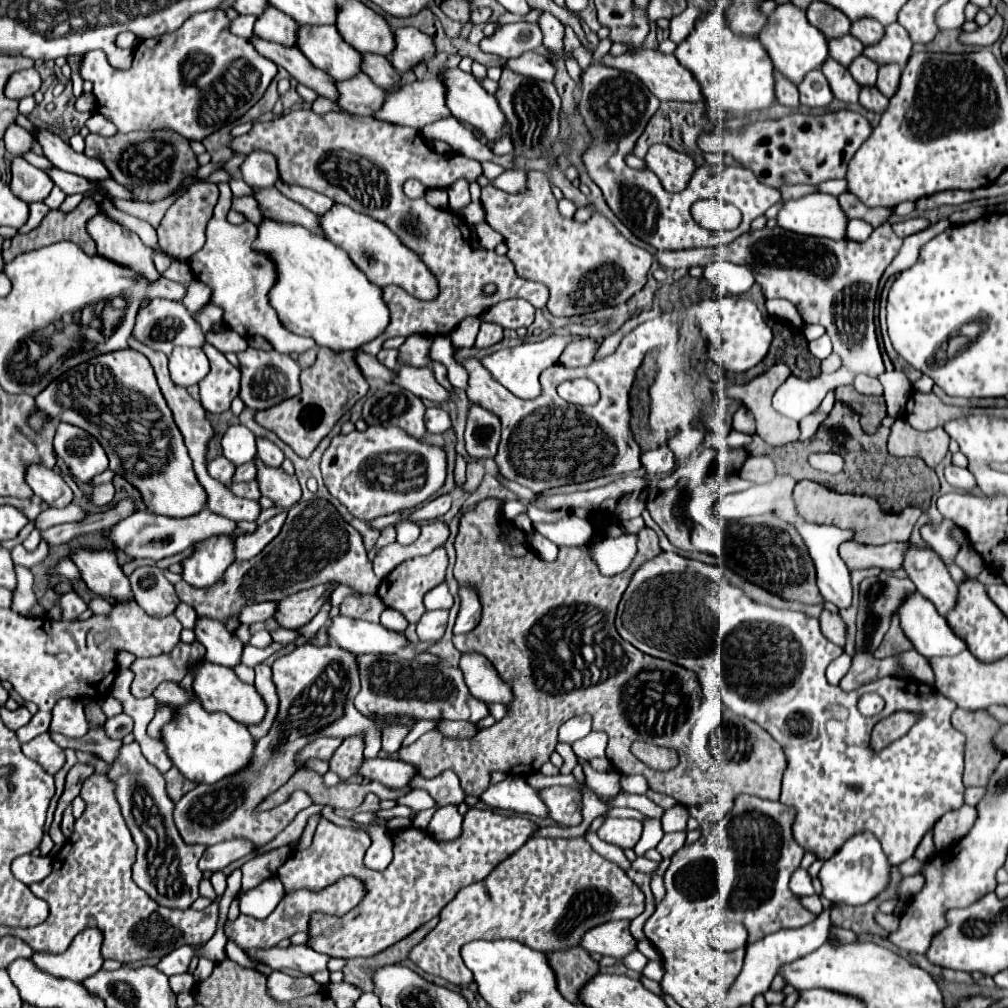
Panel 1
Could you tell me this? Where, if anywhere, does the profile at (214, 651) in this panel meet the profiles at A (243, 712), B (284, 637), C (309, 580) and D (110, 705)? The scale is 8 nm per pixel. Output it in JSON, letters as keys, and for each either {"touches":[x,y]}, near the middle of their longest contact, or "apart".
{"A":{"touches":[219,664]},"B":"apart","C":{"touches":[211,618]},"D":"apart"}

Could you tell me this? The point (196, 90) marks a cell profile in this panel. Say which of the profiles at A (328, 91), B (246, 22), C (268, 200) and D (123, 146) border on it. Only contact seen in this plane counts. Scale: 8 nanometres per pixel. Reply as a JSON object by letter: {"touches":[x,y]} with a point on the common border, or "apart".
{"A":{"touches":[262,54]},"B":{"touches":[235,34]},"C":"apart","D":{"touches":[157,130]}}

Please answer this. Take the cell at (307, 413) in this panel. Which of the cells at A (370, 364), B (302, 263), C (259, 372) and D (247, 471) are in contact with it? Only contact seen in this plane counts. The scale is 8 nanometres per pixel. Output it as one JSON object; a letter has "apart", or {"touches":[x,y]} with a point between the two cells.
{"A":{"touches":[358,367]},"B":{"touches":[335,350]},"C":{"touches":[285,398]},"D":"apart"}

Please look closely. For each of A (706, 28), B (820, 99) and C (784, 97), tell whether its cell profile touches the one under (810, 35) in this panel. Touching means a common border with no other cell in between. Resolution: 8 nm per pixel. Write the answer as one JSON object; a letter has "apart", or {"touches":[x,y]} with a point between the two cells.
{"A":{"touches":[766,52]},"B":{"touches":[808,72]},"C":{"touches":[785,76]}}

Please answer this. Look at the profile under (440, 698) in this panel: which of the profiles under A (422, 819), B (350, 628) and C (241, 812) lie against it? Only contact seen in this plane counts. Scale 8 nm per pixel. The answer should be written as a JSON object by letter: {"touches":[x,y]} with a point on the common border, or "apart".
{"A":"apart","B":{"touches":[378,653]},"C":{"touches":[358,692]}}

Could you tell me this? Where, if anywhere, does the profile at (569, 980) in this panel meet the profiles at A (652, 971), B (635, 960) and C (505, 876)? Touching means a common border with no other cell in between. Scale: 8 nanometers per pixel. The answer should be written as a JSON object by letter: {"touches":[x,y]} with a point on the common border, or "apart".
{"A":"apart","B":"apart","C":{"touches":[562,948]}}

